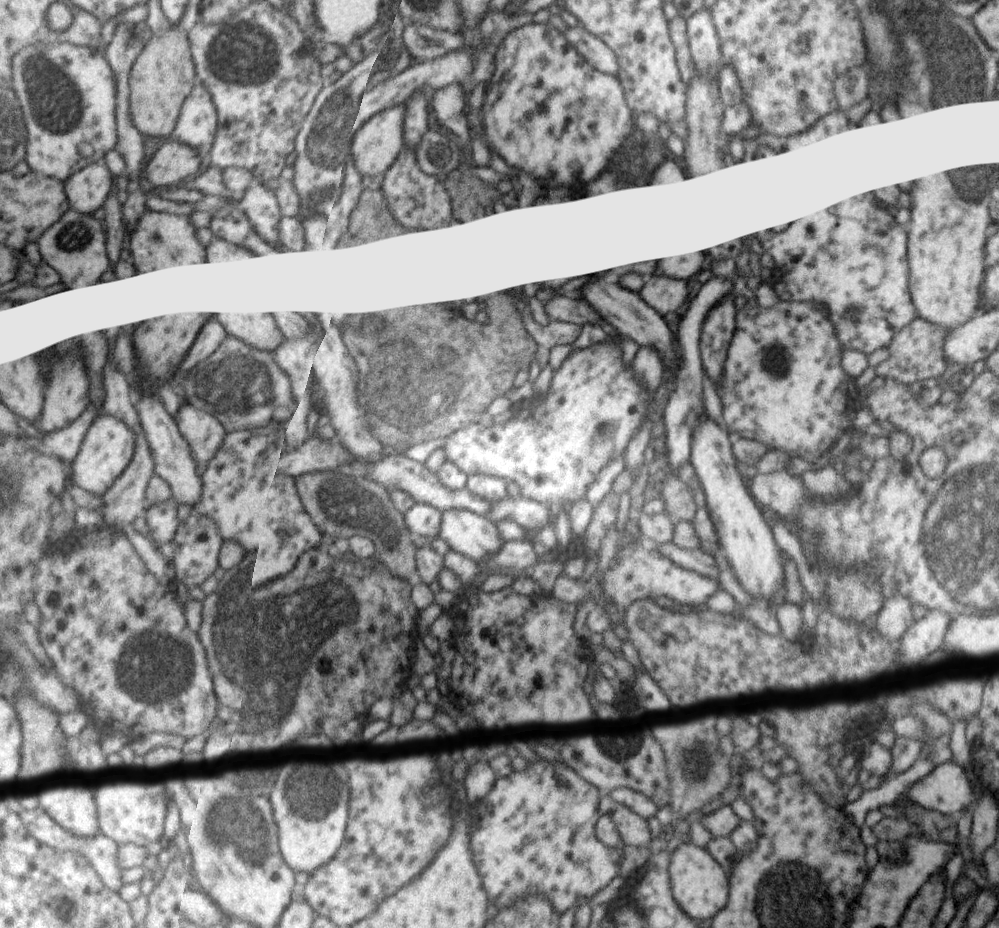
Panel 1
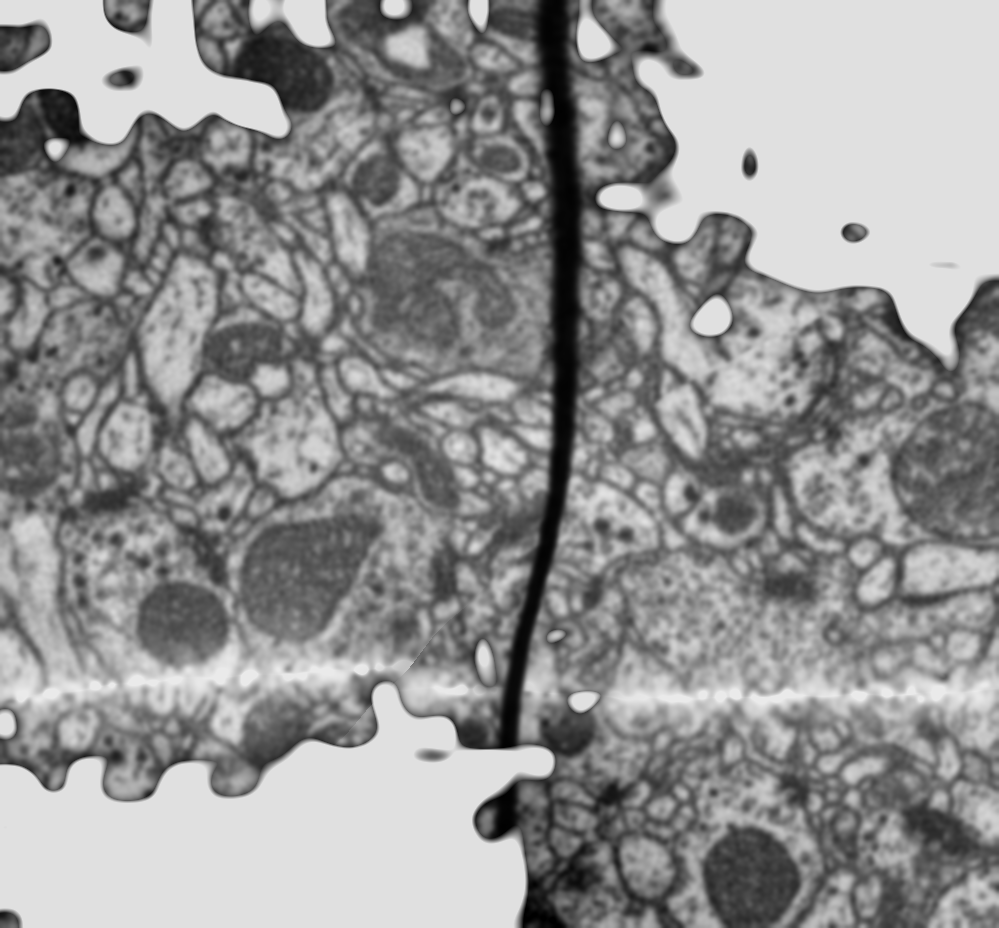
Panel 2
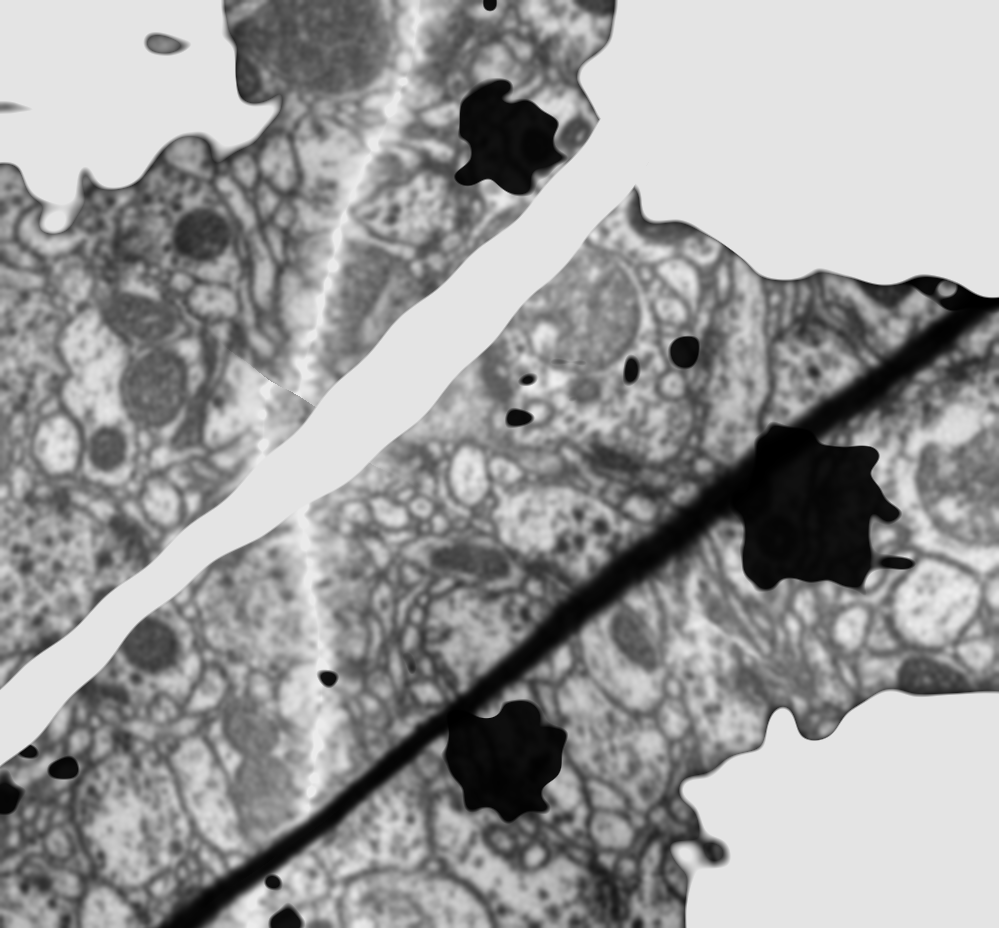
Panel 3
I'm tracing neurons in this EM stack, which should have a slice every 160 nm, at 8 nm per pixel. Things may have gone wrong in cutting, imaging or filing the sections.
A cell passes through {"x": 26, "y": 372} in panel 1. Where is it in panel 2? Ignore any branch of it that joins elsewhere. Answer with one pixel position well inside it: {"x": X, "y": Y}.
{"x": 32, "y": 311}

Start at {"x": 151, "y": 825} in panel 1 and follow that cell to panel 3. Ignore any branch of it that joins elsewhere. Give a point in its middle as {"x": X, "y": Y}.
{"x": 129, "y": 816}

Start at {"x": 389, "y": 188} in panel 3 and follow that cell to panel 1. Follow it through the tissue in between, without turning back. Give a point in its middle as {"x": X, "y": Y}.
{"x": 415, "y": 200}

